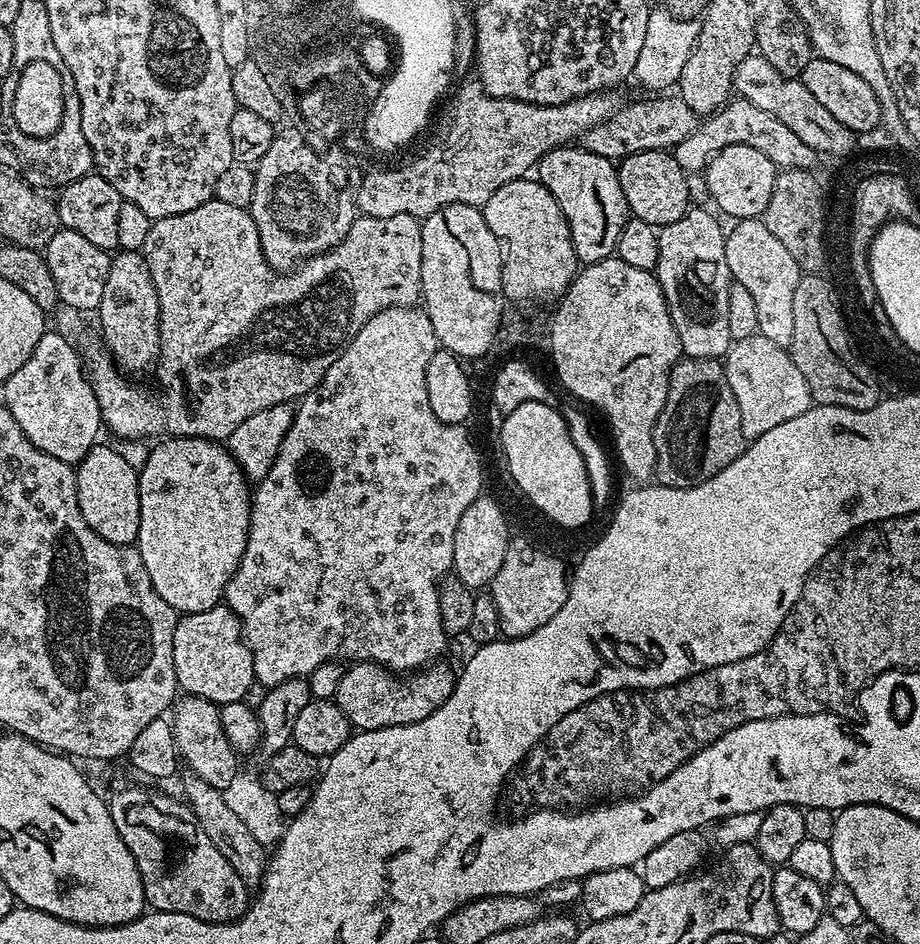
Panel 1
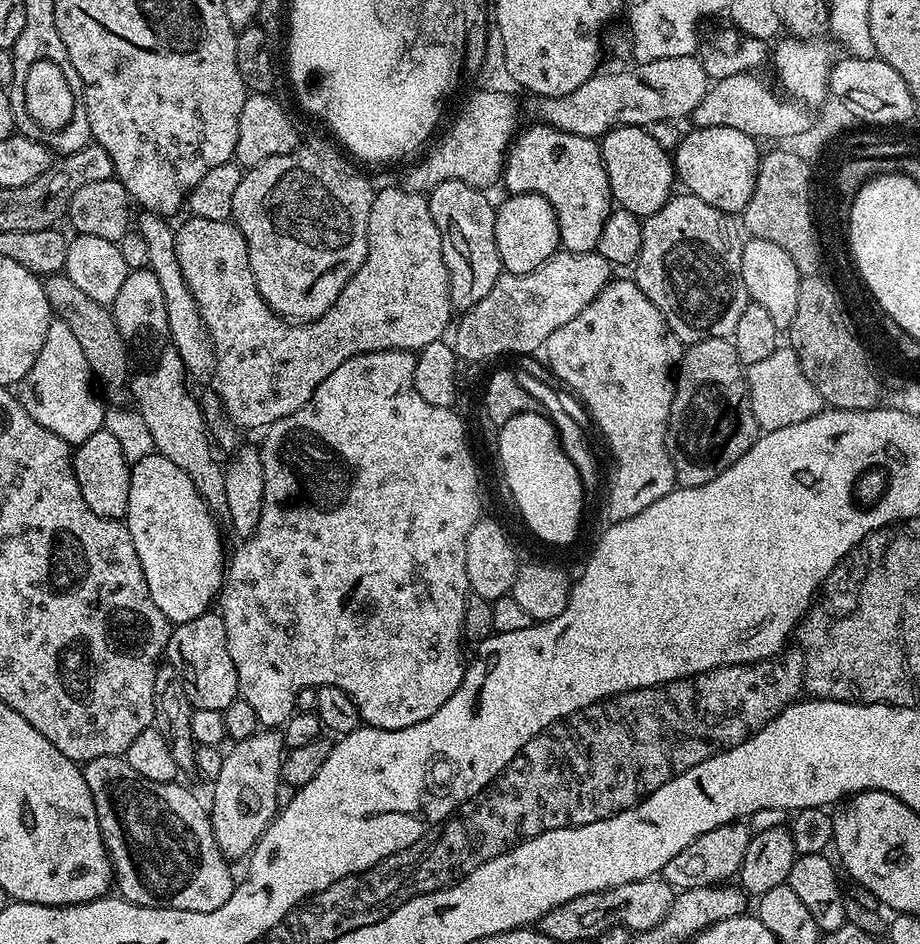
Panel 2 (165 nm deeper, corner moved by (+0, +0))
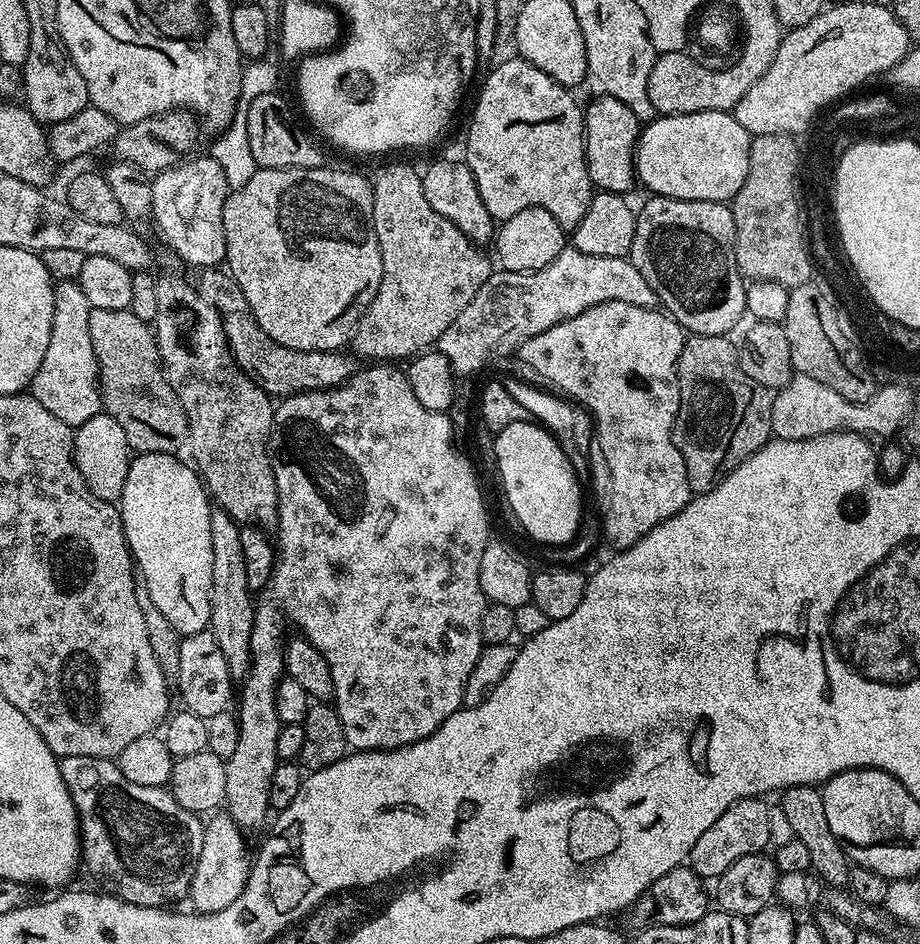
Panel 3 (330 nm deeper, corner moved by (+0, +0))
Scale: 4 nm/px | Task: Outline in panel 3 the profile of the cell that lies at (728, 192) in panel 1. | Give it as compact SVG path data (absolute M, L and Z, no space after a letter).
M691 112L690 114L678 114L677 116L657 115L655 120L645 123L640 130L640 141L636 143L636 178L641 185L649 188L652 196L669 196L679 200L705 200L706 202L728 202L733 196L742 190L742 182L746 182L746 174L750 170L750 146L752 145L752 133L736 120L732 112Z

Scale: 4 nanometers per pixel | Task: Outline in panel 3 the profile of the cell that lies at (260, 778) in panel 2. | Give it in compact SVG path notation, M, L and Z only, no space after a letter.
M227 814L213 815L205 823L198 866L194 866L194 878L186 897L187 903L192 903L189 905L197 913L214 914L218 910L226 910L226 906L230 906L230 902L242 894L250 871L250 852L248 856L244 836L242 829Z

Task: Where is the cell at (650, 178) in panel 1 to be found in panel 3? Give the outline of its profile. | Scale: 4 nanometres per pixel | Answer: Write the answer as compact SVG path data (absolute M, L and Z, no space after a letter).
M605 94L598 95L597 100L592 100L583 105L584 114L584 157L586 170L590 174L593 189L602 192L618 192L628 194L632 187L637 187L636 178L636 143L640 141L642 123L634 116L630 107L623 105L617 98Z

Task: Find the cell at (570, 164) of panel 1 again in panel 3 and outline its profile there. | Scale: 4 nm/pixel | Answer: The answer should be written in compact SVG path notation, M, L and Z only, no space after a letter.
M523 58L515 59L502 61L485 78L484 85L480 88L480 97L477 98L476 105L472 108L472 121L468 124L468 141L462 144L464 160L474 174L474 182L478 182L478 194L482 194L482 203L486 206L486 210L490 210L493 221L503 222L514 218L514 214L518 214L518 210L541 208L550 210L550 214L554 214L554 218L558 218L558 226L562 226L565 230L571 230L578 226L578 222L582 222L582 217L586 215L586 206L590 206L594 195L584 157L584 114L581 105L579 103L576 105L576 100L572 97L575 95L569 89L554 82L554 78L550 78L550 74L538 70L538 66L534 66L530 61Z

